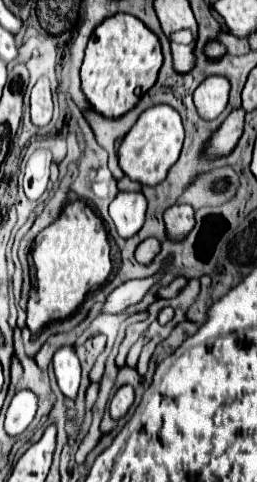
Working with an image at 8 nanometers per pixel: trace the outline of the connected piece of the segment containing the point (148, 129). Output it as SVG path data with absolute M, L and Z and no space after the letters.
M154 105L138 117L136 125L124 137L118 149L120 167L130 179L142 185L158 185L166 179L170 167L178 161L182 143L184 143L184 127L180 115L170 105Z

